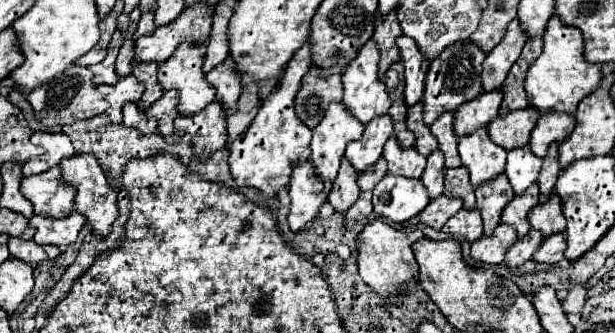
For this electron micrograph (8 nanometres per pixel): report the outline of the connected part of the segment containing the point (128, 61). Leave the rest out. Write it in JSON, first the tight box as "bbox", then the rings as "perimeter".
{"bbox":[117,35,135,77],"perimeter":[[[131,35],[125,39],[121,51],[119,51],[119,57],[117,57],[117,75],[119,77],[125,77],[131,73],[133,69],[133,55],[135,55],[135,41],[131,39]]]}

